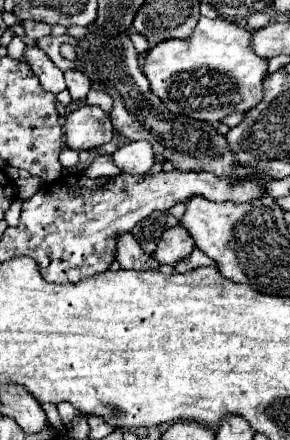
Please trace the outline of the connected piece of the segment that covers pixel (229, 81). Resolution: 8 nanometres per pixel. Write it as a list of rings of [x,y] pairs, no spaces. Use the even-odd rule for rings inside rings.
[[[200,16],[194,34],[186,40],[166,40],[146,54],[144,74],[150,82],[150,90],[166,104],[174,114],[182,114],[194,120],[220,122],[234,112],[248,112],[262,102],[262,82],[268,76],[268,60],[260,58],[252,50],[252,32],[240,28],[228,20],[210,20]]]

